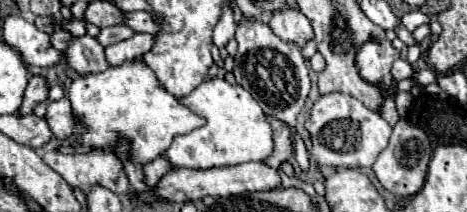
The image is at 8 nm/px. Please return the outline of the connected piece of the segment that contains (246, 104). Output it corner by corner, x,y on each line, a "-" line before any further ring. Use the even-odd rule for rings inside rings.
215,77
211,81
203,81
191,95
183,97
181,103
205,117
207,123
173,139
171,147
165,151
165,157
173,167
209,169
221,165
239,165
247,161
263,161
273,151
271,127
265,121
265,113
251,93
241,85
231,85
225,79

